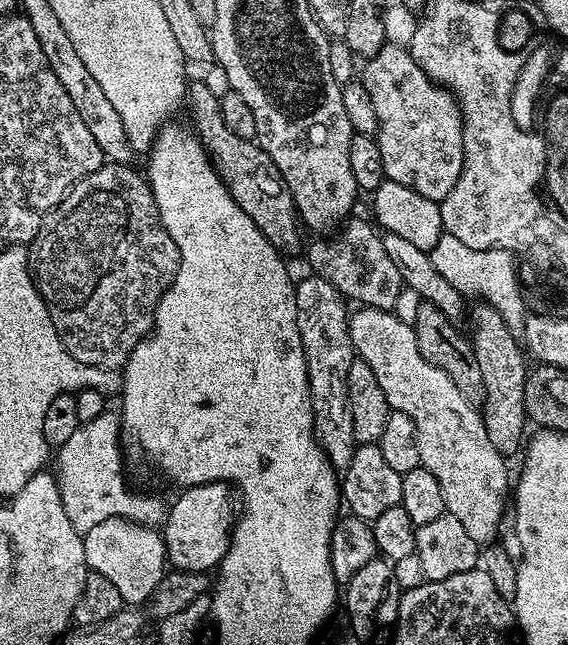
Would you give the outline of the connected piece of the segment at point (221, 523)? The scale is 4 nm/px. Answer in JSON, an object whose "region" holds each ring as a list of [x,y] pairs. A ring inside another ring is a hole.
{"region":[[[199,484],[184,488],[166,512],[162,524],[164,555],[167,563],[178,572],[202,572],[219,569],[222,558],[232,541],[234,523],[234,500],[228,497],[229,485]]]}

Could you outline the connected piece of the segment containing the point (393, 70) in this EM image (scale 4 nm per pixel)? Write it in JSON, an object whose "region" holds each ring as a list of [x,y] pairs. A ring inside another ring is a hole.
{"region":[[[393,42],[374,56],[367,57],[362,68],[362,79],[366,90],[370,90],[370,102],[374,102],[374,114],[378,114],[378,130],[376,141],[378,150],[382,150],[382,166],[385,177],[394,182],[402,182],[402,186],[410,186],[410,190],[418,190],[422,198],[441,201],[454,190],[454,182],[462,174],[464,161],[464,119],[460,113],[460,104],[447,88],[434,84],[432,80],[414,62],[411,51],[407,47],[399,48]]]}

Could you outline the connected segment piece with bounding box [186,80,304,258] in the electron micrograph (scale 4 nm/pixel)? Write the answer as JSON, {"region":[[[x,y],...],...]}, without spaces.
{"region":[[[196,80],[187,85],[186,96],[192,99],[192,108],[196,111],[196,120],[200,123],[198,129],[202,137],[204,146],[208,150],[208,155],[212,158],[221,180],[228,188],[228,192],[238,202],[238,206],[262,230],[262,234],[267,238],[281,255],[291,258],[296,256],[304,248],[302,234],[300,232],[299,212],[294,202],[293,192],[289,183],[274,165],[274,160],[266,150],[261,148],[256,140],[238,138],[238,134],[233,134],[226,126],[226,121],[222,119],[222,106],[217,89],[212,89],[204,80]]]}

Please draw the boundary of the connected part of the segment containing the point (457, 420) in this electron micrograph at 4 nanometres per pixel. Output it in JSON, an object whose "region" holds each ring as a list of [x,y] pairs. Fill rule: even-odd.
{"region":[[[359,307],[349,315],[348,329],[355,355],[374,370],[389,409],[406,414],[414,422],[420,463],[438,478],[447,515],[458,518],[476,544],[491,545],[497,539],[504,503],[510,500],[510,480],[508,484],[505,456],[494,450],[486,435],[483,415],[462,398],[443,370],[422,356],[415,329],[400,321],[393,311]]]}

